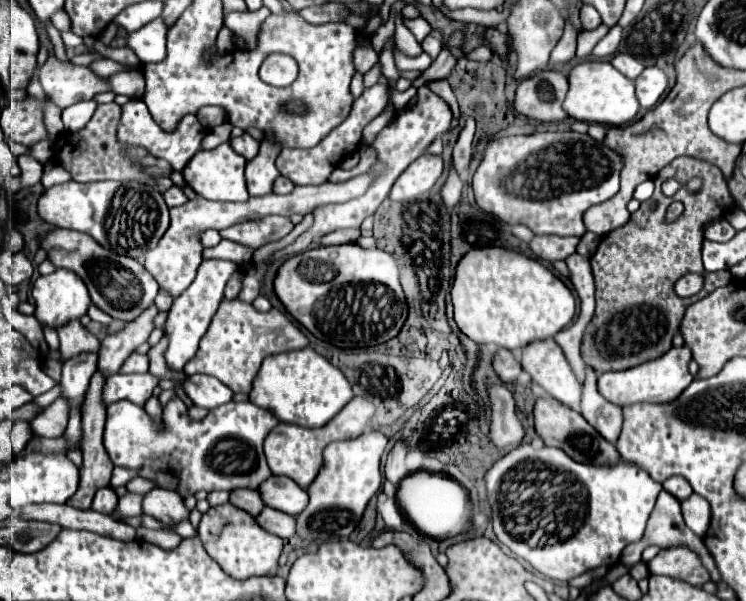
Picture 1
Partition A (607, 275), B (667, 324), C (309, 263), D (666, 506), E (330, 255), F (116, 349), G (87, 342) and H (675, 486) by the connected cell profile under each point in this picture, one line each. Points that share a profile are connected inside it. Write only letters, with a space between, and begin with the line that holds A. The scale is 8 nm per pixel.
A B
C E
D
F
G
H

